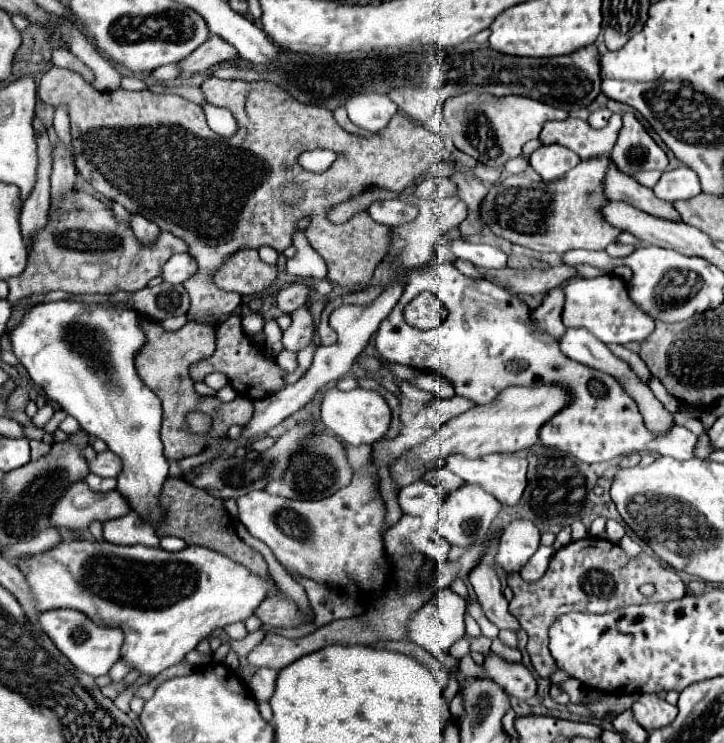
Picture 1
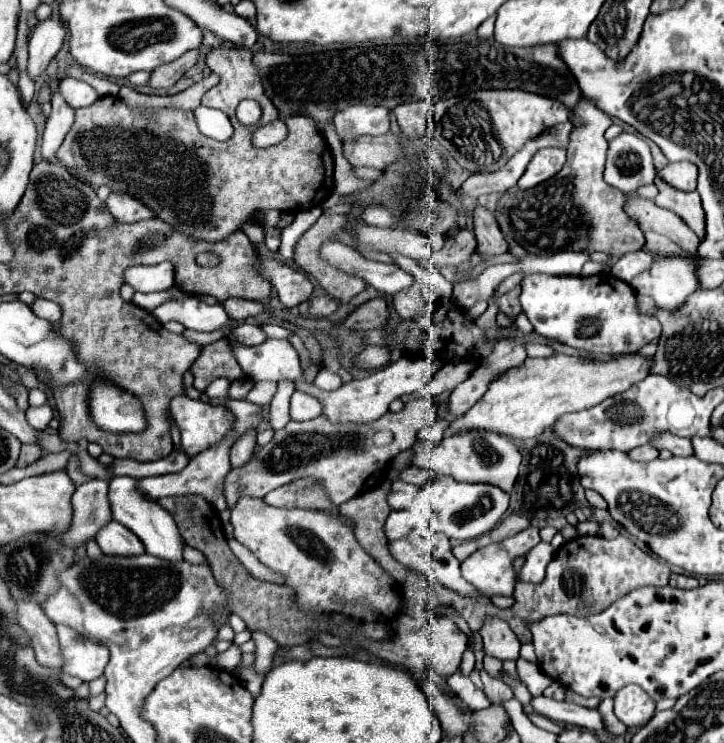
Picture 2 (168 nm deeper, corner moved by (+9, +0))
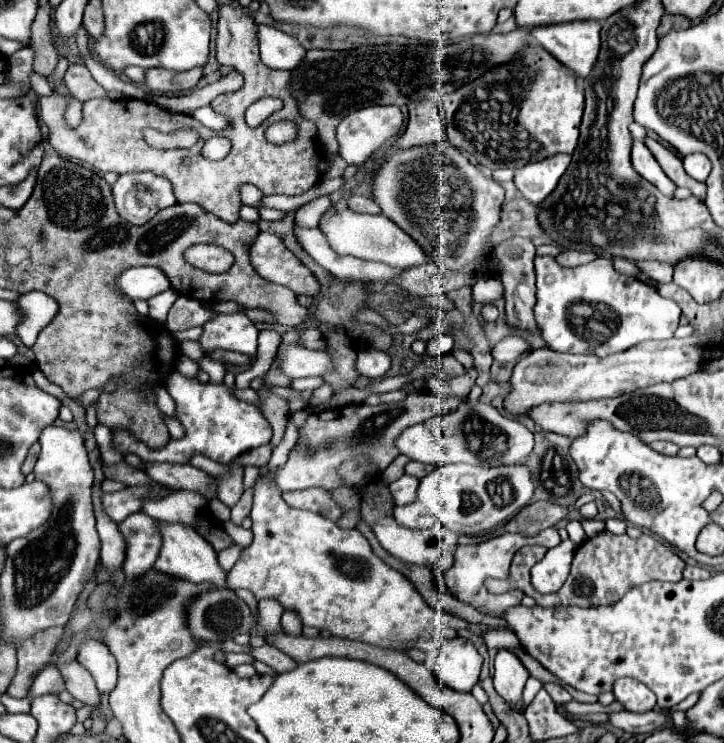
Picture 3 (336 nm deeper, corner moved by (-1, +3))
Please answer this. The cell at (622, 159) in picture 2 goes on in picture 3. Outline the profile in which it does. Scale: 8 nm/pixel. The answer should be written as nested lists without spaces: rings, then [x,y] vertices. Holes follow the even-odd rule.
[[[634,140],[632,144],[632,168],[650,184],[654,184],[662,194],[672,196],[674,192],[674,182],[662,172],[662,168],[658,166],[658,162],[654,160],[652,152],[646,148],[646,144],[642,140]]]

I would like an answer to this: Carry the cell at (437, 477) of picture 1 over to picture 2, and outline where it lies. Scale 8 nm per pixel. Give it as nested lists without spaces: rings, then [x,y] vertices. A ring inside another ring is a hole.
[[[410,465],[410,467],[406,467],[406,469],[400,473],[400,479],[402,479],[402,481],[414,483],[414,485],[418,485],[418,487],[422,487],[430,477],[432,477],[432,473],[430,473],[428,469],[420,469],[420,467],[416,467],[416,465]]]

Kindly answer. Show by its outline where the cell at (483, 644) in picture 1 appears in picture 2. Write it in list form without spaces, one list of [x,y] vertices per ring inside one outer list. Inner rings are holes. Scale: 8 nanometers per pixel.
[[[482,669],[480,675],[482,675],[482,683],[484,683],[484,693],[492,701],[492,705],[502,705],[502,701],[514,697],[514,693],[512,693],[512,689],[508,685],[504,685],[502,681],[492,679],[484,669]]]

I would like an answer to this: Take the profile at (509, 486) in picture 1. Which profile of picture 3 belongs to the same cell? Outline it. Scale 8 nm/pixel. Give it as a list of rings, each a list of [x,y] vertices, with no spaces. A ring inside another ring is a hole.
[[[476,402],[472,406],[460,406],[452,414],[434,416],[422,424],[406,428],[406,432],[402,432],[402,436],[396,440],[396,446],[404,456],[422,464],[444,466],[466,462],[472,466],[494,468],[524,464],[534,448],[534,436],[522,422],[502,416],[502,412],[494,406]]]

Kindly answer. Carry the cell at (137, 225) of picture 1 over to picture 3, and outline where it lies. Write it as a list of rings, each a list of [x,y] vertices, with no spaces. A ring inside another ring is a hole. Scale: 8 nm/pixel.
[[[152,172],[122,174],[112,186],[118,214],[136,226],[146,224],[158,210],[174,206],[170,182]]]

